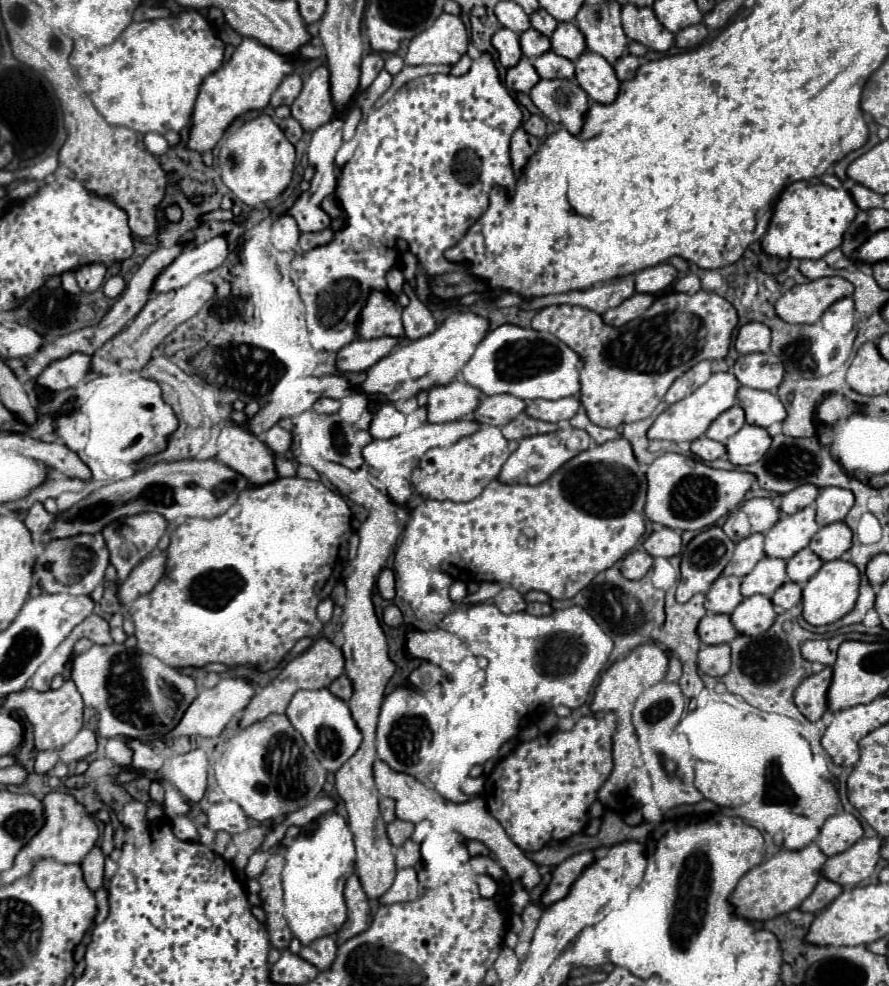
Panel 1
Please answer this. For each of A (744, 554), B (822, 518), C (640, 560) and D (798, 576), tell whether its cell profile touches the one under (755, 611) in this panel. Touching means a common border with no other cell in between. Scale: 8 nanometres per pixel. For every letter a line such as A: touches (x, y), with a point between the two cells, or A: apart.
A: apart
B: apart
C: apart
D: apart

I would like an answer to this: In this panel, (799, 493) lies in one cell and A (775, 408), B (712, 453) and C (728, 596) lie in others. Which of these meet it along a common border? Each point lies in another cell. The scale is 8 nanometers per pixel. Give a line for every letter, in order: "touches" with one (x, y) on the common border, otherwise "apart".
A: apart
B: apart
C: apart

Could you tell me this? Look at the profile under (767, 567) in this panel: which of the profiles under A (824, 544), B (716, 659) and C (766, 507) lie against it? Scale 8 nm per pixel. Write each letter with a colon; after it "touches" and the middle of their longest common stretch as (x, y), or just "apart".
A: apart
B: apart
C: apart

